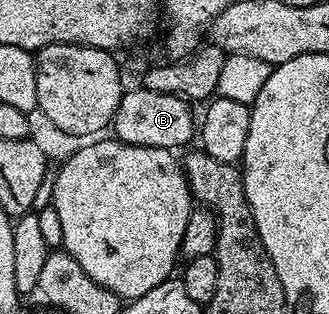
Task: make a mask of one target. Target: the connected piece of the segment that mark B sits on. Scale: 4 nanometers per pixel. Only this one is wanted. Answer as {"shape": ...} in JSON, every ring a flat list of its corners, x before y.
{"shape":[[143,85,137,86,137,91,125,90,120,98,118,109,110,124,110,131,121,143,129,143,135,147,157,147,158,149,187,148,188,142,193,142,198,131,198,123,192,120,189,100,179,99,176,95,154,93]]}

